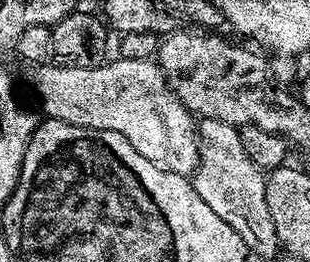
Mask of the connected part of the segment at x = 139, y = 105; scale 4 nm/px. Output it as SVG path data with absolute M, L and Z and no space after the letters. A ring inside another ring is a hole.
M114 58L97 67L67 67L58 63L38 64L32 71L33 89L39 99L43 115L48 119L64 121L79 128L120 133L133 145L137 153L169 172L192 176L199 166L197 123L194 115L171 90L158 62L129 61Z

